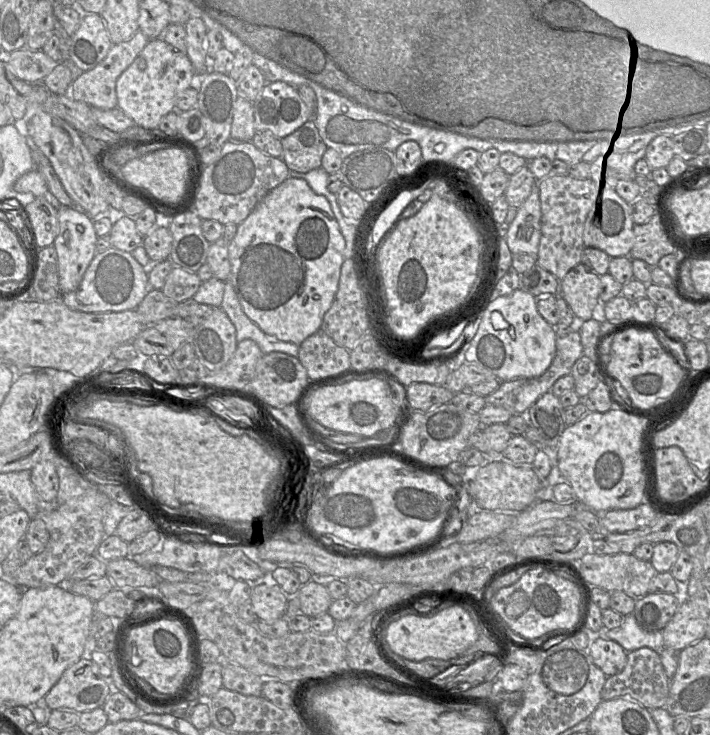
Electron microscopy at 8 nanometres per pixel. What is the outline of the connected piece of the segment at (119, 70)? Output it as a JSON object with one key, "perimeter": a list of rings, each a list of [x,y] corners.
{"perimeter":[[[138,30],[130,39],[118,44],[113,44],[106,57],[94,68],[84,72],[76,71],[76,77],[69,88],[69,96],[77,101],[88,104],[92,108],[116,108],[117,79],[131,65],[149,41],[149,38],[143,32]]]}

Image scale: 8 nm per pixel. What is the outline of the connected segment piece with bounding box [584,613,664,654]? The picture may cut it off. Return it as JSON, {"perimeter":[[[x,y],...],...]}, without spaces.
{"perimeter":[[[634,613],[624,616],[623,623],[618,628],[607,630],[603,627],[597,632],[585,629],[584,632],[589,636],[589,649],[598,638],[617,642],[627,653],[646,647],[660,654],[664,649],[662,631],[644,631],[638,625]]]}

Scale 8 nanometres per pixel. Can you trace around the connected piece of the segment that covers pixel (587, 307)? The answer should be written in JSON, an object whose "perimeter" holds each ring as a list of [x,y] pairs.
{"perimeter":[[[579,263],[560,280],[560,291],[574,315],[588,320],[599,303],[600,276]]]}

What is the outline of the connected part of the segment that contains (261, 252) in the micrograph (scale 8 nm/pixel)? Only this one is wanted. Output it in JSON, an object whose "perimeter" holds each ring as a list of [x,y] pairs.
{"perimeter":[[[288,177],[280,185],[266,194],[249,216],[238,225],[236,235],[229,243],[228,248],[231,263],[229,281],[236,292],[243,311],[263,332],[280,341],[291,342],[300,346],[303,341],[321,329],[324,315],[334,301],[339,286],[341,267],[344,262],[345,247],[345,238],[342,235],[339,224],[334,217],[326,197],[316,194],[304,179]]]}

